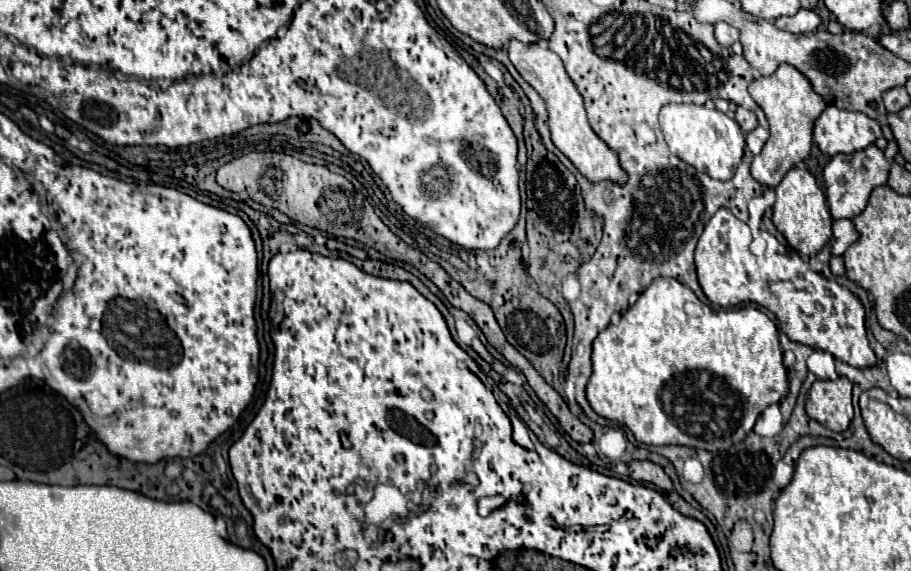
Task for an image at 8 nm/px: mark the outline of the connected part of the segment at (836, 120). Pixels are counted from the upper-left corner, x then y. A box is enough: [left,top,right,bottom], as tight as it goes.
[814,106,882,154]

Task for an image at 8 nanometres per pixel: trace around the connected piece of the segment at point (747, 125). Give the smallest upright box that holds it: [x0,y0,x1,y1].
[736,108,758,132]

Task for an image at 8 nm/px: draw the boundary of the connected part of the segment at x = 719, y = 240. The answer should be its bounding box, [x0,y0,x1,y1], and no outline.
[694,208,876,368]

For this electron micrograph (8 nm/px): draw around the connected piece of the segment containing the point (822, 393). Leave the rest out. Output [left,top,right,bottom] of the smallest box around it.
[806,378,854,432]

